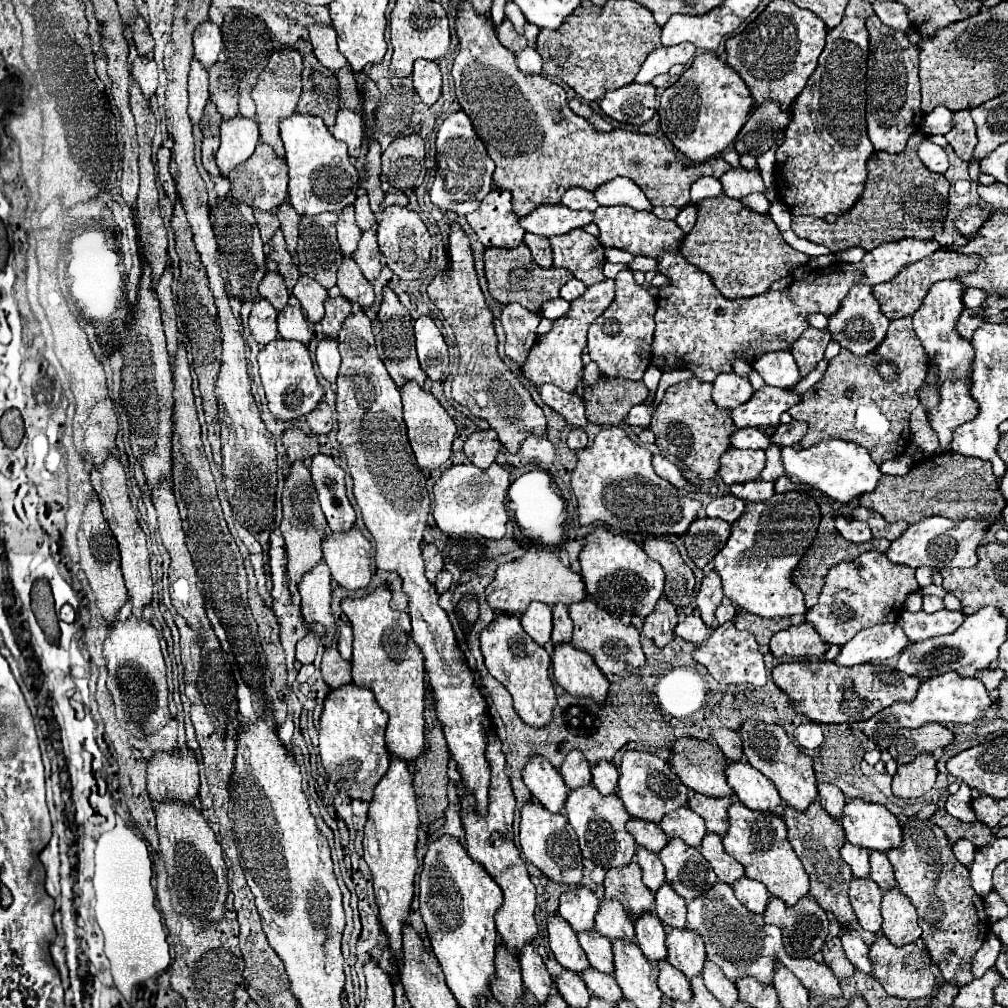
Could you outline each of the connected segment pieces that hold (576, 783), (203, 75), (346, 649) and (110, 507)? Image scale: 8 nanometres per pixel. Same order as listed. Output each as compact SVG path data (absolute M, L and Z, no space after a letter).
M570 751L566 755L566 761L560 767L560 775L564 777L564 783L568 785L568 789L576 789L576 787L588 785L592 781L590 763L578 751Z
M192 59L192 63L190 63L188 97L190 97L188 115L190 115L192 123L196 125L202 119L202 111L208 103L208 71L198 59Z
M342 625L340 627L340 637L338 637L338 653L350 661L352 657L352 627Z
M106 457L106 461L102 463L102 467L92 467L90 469L90 483L102 503L102 511L104 511L104 519L108 521L118 547L120 547L120 565L122 565L122 573L124 573L124 581L126 581L126 589L132 597L132 613L136 617L142 615L142 609L146 603L152 601L152 591L154 591L154 583L152 583L152 575L150 575L150 563L148 563L148 549L146 549L146 535L140 529L138 521L136 521L136 513L130 505L130 497L128 497L128 487L126 487L126 475L124 475L124 467L120 465L120 461L116 457Z

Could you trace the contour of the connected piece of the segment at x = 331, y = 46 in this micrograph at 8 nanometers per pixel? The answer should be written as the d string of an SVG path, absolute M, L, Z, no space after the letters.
M310 25L308 33L310 33L310 43L314 47L314 55L324 67L328 67L330 71L336 73L338 69L348 65L346 57L336 47L334 27L330 27L330 25Z

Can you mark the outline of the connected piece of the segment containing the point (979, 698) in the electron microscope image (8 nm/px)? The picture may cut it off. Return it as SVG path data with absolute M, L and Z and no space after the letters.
M946 673L946 675L938 675L938 677L922 681L914 701L894 703L890 707L878 711L878 715L872 715L864 723L864 733L870 739L874 739L874 743L884 751L892 743L896 731L902 729L902 727L922 727L922 725L932 723L932 721L942 723L942 725L944 723L974 723L992 705L994 705L994 701L990 699L982 681L978 681L974 677L964 679L964 677L956 677L956 673Z

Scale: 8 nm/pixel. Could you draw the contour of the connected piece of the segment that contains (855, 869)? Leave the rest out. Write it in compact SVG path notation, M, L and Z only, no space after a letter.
M846 841L846 845L842 845L840 855L842 855L842 859L850 865L854 877L868 877L870 863L868 863L868 851L866 851L864 847L850 845L850 843Z

